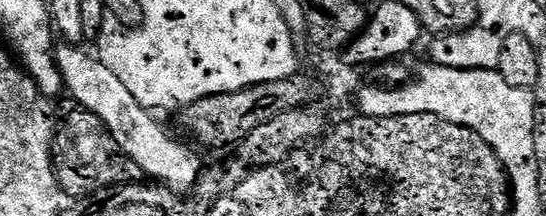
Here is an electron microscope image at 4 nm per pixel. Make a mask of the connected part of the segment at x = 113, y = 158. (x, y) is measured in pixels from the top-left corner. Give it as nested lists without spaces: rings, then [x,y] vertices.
[[[76,110],[73,116],[68,116],[57,127],[52,142],[52,163],[60,187],[72,198],[87,198],[93,192],[101,192],[104,188],[115,188],[118,184],[132,184],[141,179],[140,167],[114,142],[107,128],[100,119],[83,111]]]

